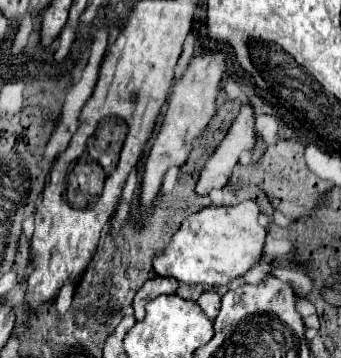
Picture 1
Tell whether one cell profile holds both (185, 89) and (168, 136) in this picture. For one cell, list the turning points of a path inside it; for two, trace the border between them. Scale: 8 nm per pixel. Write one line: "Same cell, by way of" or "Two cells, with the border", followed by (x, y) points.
Same cell, by way of (174, 113)

